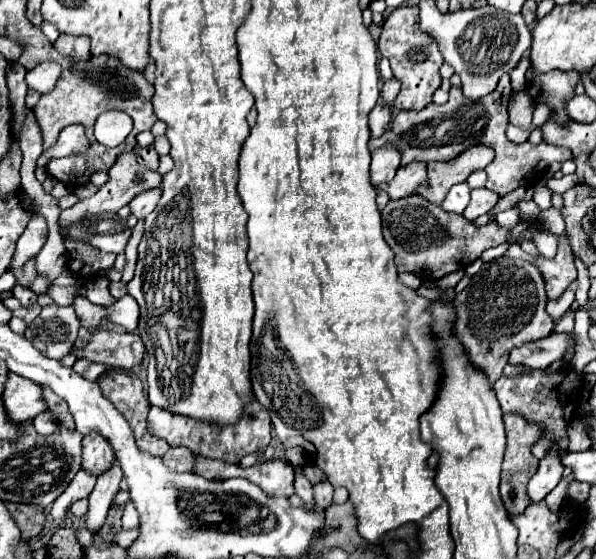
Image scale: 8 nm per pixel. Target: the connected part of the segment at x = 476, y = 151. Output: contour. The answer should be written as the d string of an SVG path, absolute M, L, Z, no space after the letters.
M473 144L449 162L429 162L427 164L429 188L421 188L419 196L441 206L451 186L465 182L469 174L473 174L479 168L485 168L491 160L493 160L493 148L485 144Z

